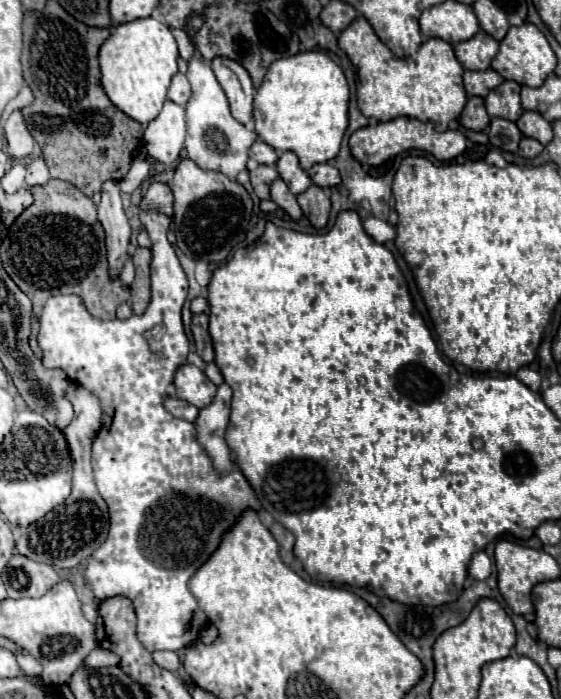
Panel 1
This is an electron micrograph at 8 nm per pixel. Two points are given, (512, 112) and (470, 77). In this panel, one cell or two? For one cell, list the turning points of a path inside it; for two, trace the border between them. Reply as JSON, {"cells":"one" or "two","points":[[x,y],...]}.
{"cells":"two","points":[[485,98],[494,88],[497,88],[498,86],[500,86],[500,84],[502,84],[502,82],[505,82],[505,80]]}

